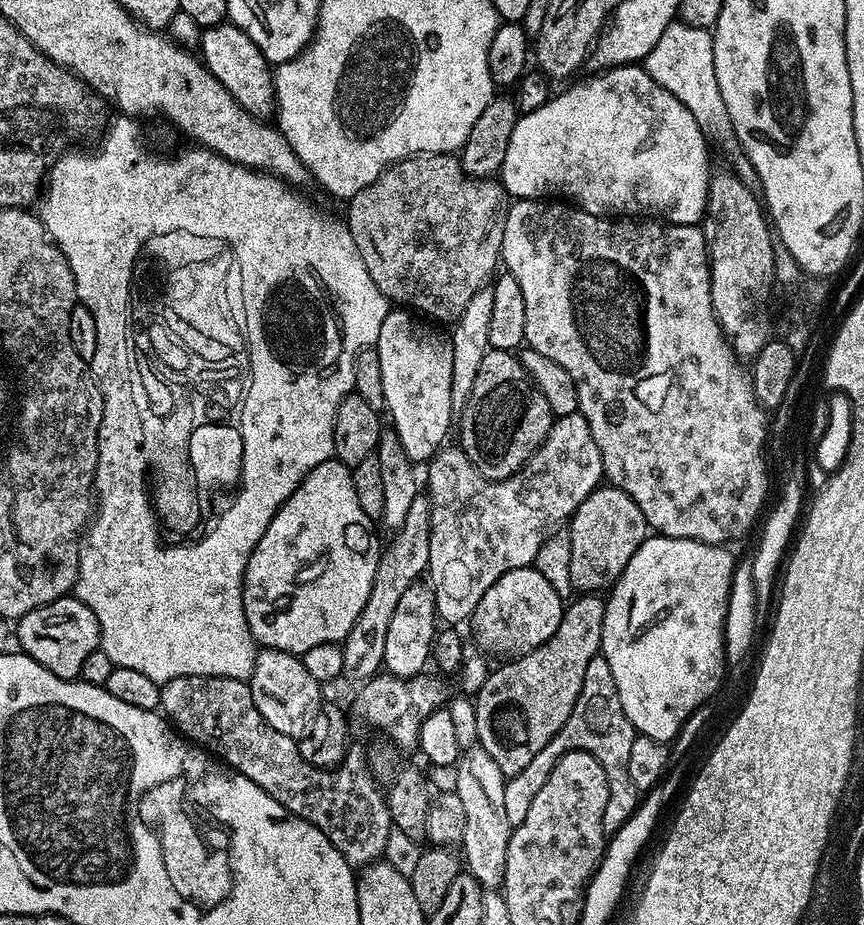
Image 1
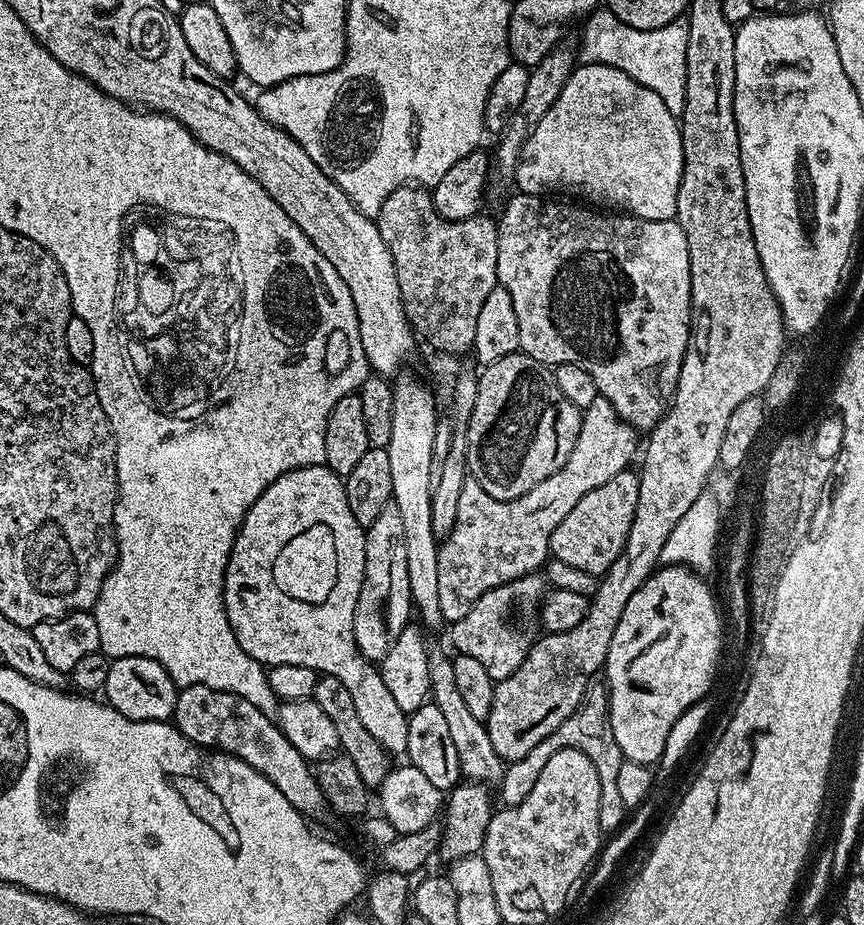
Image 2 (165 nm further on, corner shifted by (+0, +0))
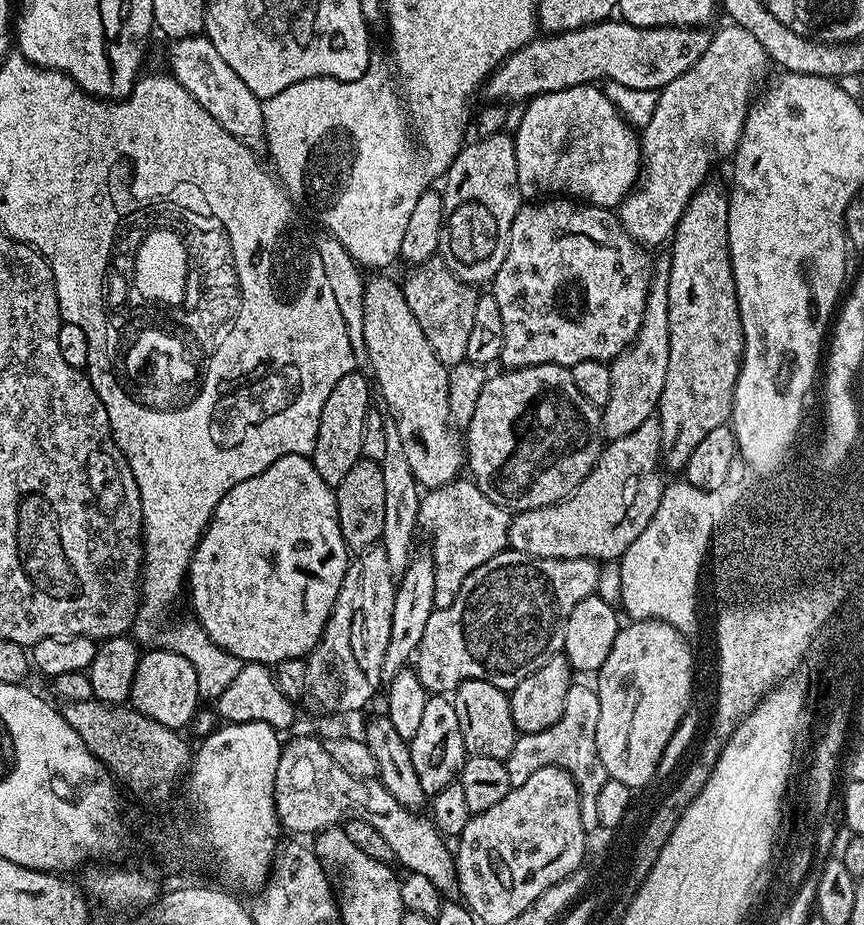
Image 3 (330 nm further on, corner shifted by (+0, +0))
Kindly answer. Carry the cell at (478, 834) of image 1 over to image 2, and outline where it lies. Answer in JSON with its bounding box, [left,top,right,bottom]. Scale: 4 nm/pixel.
[428,646,505,786]

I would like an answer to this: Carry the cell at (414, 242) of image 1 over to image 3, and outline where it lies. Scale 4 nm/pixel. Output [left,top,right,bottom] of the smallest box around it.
[402,258,478,366]

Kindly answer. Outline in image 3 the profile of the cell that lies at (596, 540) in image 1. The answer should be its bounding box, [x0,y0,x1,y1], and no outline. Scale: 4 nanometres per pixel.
[508,418,666,562]

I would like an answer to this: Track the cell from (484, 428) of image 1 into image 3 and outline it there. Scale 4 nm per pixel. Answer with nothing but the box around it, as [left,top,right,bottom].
[466,364,606,513]

